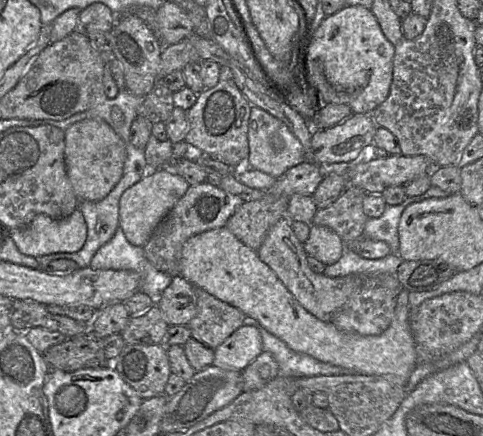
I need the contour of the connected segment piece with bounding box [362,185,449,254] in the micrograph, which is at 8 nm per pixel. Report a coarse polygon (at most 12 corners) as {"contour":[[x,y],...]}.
{"contour":[[430,186],[422,195],[387,205],[379,218],[368,218],[362,237],[386,242],[399,252],[398,224],[413,203],[445,198],[448,192]]}

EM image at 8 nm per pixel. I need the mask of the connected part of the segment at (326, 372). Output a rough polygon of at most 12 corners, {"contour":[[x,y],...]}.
{"contour":[[256,319],[263,351],[271,352],[278,376],[300,378],[352,374],[293,351]]}

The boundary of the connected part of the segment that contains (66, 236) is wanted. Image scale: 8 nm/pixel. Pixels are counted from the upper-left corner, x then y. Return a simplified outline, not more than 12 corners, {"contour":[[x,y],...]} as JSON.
{"contour":[[79,209],[62,219],[38,214],[9,231],[35,258],[78,252],[87,238]]}

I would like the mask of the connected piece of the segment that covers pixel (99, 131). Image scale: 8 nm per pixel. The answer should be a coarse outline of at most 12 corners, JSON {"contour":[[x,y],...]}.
{"contour":[[104,120],[65,131],[66,173],[79,200],[121,180],[125,142]]}

